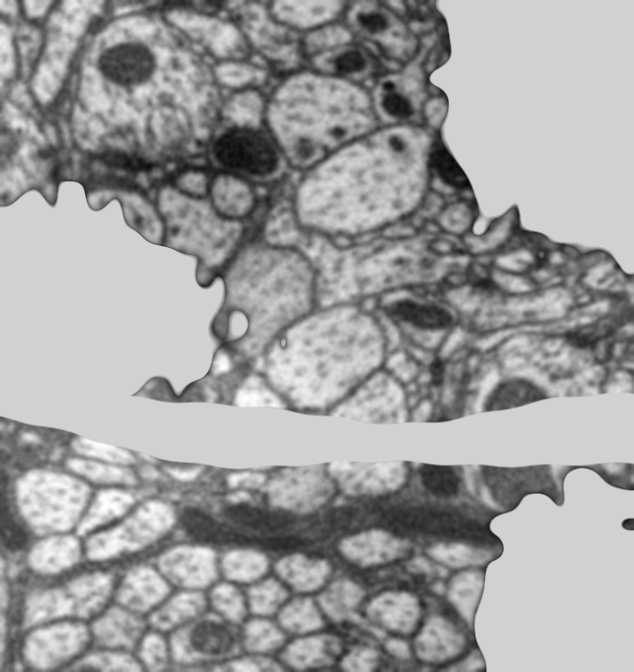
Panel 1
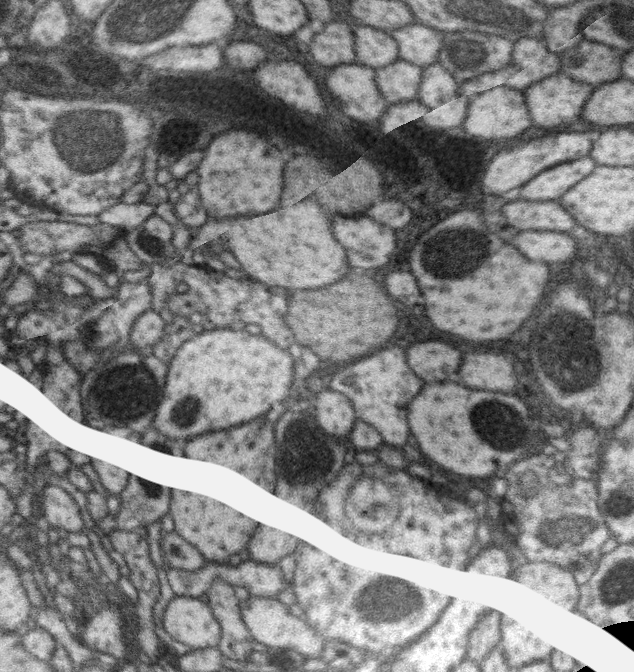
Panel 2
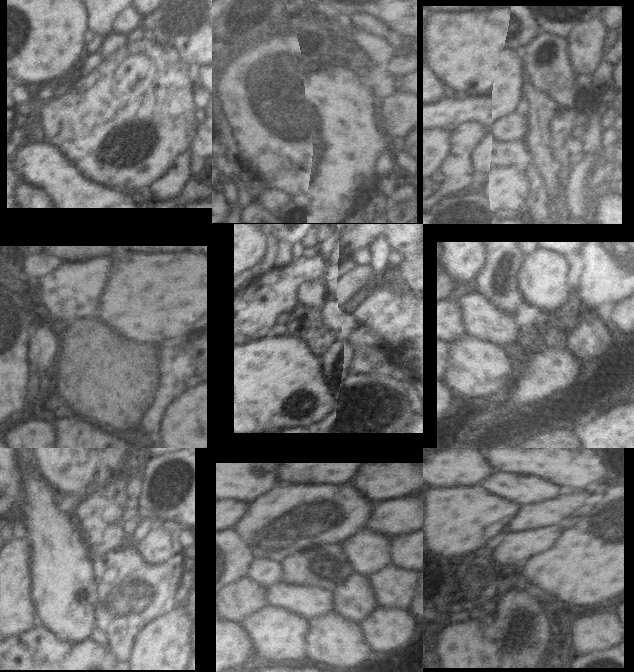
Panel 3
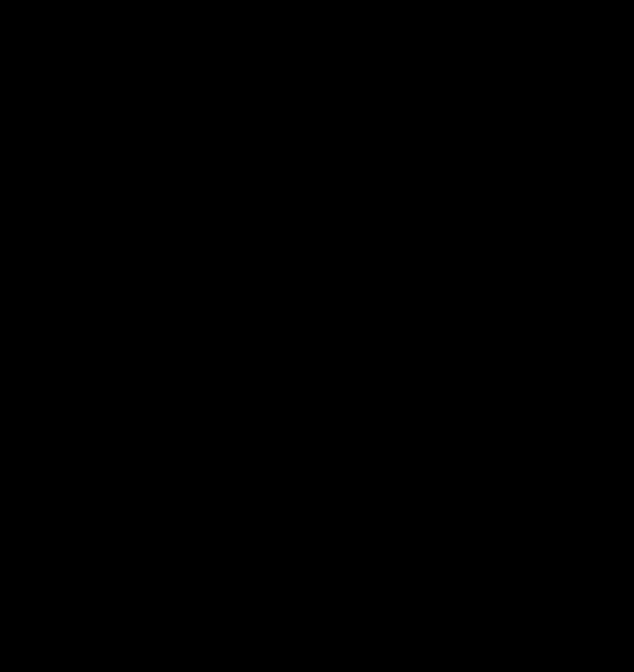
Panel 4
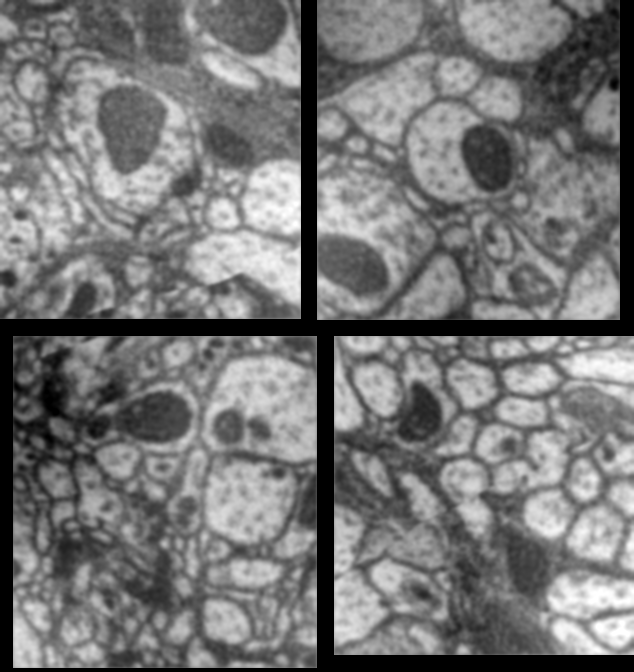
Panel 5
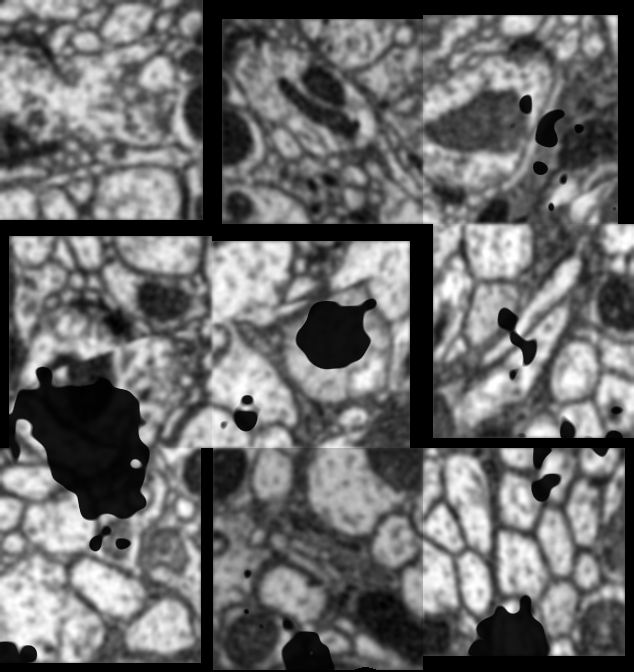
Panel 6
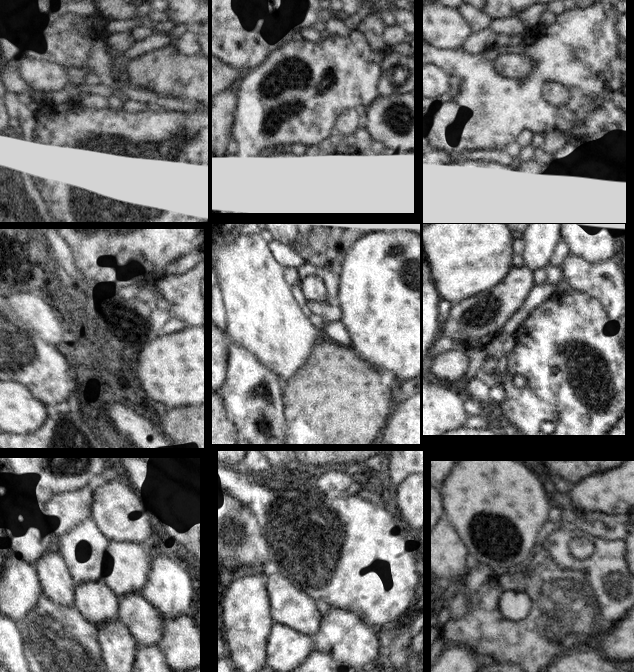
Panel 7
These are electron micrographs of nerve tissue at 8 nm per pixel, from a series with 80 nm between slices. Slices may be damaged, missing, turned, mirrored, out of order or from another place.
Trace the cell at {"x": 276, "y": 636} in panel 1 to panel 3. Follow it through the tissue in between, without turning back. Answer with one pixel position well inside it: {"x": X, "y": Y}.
{"x": 366, "y": 551}

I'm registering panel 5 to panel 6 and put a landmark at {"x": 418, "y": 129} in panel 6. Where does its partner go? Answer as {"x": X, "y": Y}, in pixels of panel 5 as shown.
{"x": 110, "y": 208}

